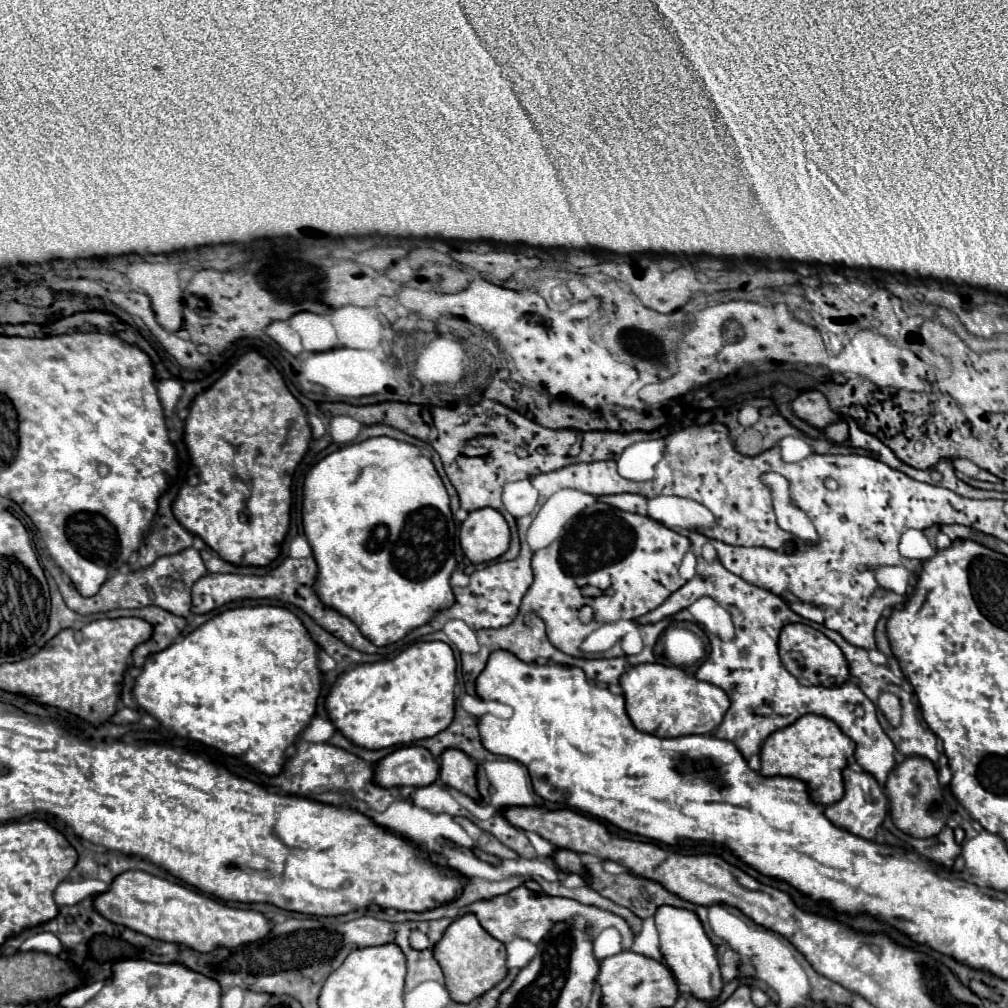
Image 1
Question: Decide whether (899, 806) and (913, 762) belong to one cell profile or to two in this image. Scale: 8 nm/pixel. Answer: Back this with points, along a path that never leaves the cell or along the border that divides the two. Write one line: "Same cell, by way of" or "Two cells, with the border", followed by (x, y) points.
Same cell, by way of (899, 801)

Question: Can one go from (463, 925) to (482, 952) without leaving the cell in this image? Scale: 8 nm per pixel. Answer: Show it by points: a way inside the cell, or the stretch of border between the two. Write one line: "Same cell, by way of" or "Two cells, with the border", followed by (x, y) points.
Same cell, by way of (480, 941)

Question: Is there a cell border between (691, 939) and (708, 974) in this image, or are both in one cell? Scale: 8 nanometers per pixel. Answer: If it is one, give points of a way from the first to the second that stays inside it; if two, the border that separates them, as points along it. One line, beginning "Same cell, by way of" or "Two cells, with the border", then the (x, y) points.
Same cell, by way of (691, 965)

